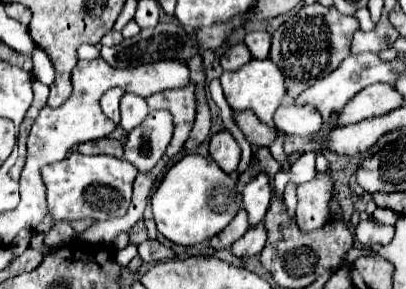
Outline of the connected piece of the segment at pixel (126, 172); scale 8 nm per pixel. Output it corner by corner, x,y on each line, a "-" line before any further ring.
69,154
63,162
43,168
43,182
47,186
47,208
55,220
107,220
123,216
131,204
133,180
137,168
115,156
83,156

